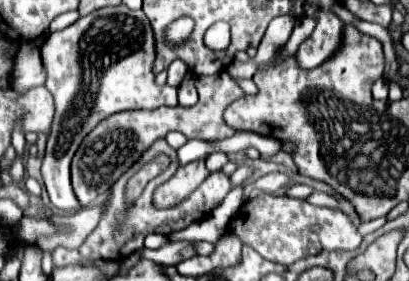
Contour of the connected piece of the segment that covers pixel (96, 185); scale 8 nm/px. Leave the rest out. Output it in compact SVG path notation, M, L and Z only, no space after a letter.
M223 71L211 77L199 77L197 79L197 91L199 91L199 103L193 107L157 107L157 109L137 109L137 111L119 111L113 113L111 117L103 119L79 145L73 163L71 163L71 183L73 183L73 191L79 199L79 203L83 207L93 205L99 201L99 197L109 195L113 183L135 163L139 161L139 157L161 137L165 137L169 131L179 131L183 133L187 139L207 139L207 141L217 141L217 139L225 139L225 137L233 137L235 129L231 129L225 119L223 119L223 111L227 109L227 105L231 105L233 101L245 97L245 91Z

